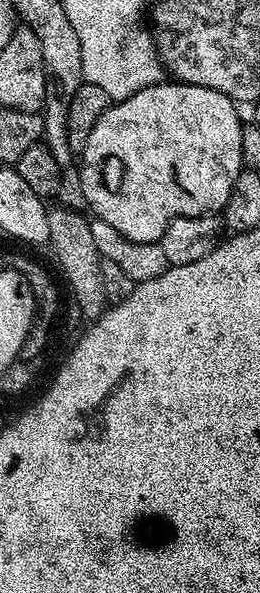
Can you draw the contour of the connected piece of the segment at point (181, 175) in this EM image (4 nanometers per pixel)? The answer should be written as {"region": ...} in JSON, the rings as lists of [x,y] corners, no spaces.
{"region":[[[176,79],[170,80],[170,82],[170,85],[168,83],[152,85],[127,99],[110,104],[109,109],[103,111],[99,123],[95,123],[95,131],[91,131],[85,148],[79,153],[79,161],[81,157],[81,193],[85,196],[86,203],[89,204],[88,212],[96,220],[111,223],[111,227],[115,227],[115,231],[119,231],[119,235],[123,235],[135,243],[160,242],[168,224],[177,217],[203,216],[224,210],[227,199],[231,195],[231,187],[235,187],[235,179],[243,168],[241,156],[243,122],[241,122],[240,115],[237,114],[238,106],[234,101],[211,87],[186,85]]]}

